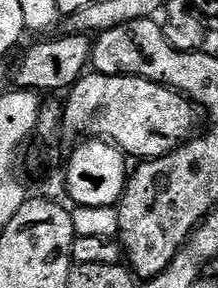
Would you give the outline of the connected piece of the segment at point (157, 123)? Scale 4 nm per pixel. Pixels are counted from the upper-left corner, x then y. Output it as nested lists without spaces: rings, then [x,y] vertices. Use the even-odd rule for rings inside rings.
[[[89,72],[71,87],[67,97],[63,102],[65,130],[69,129],[73,134],[86,134],[84,137],[89,140],[108,142],[130,159],[161,158],[178,144],[189,141],[194,133],[194,103],[181,91],[172,86],[162,86],[151,78],[132,73]]]

